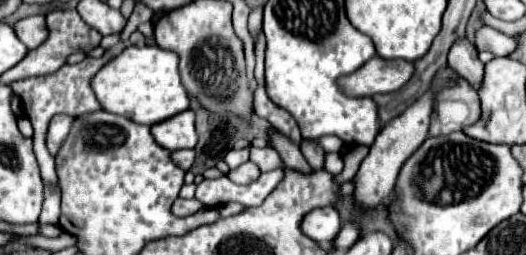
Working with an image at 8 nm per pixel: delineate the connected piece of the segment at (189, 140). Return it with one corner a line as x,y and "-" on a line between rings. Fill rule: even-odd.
192,109
186,113
178,113
176,117
170,117
168,121
162,121
152,127
152,135
158,141
158,145
178,151
178,149
194,149
198,143
196,133
196,115

